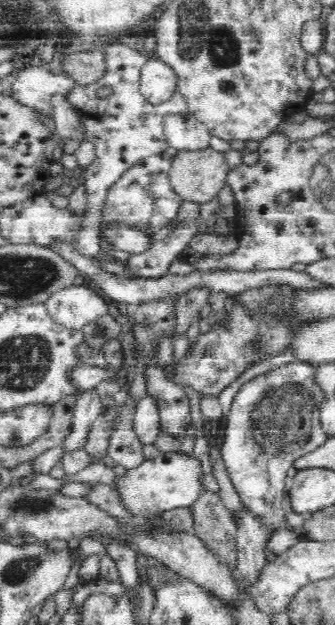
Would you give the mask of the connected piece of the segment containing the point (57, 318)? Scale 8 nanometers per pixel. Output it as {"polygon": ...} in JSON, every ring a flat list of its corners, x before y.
{"polygon":[[87,283,61,289,46,300,45,307,56,324,70,331,81,331,96,317,109,313,107,304]]}

